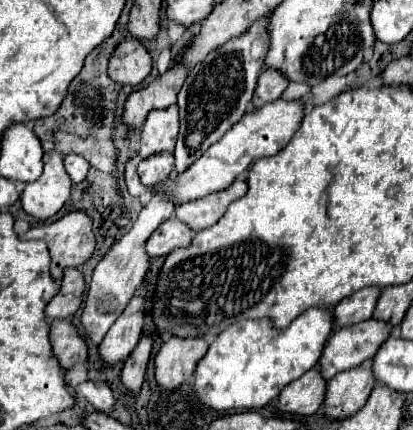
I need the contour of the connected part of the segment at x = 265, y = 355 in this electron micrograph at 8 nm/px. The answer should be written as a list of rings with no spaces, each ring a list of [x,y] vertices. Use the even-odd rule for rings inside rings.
[[[309,308],[309,312],[293,320],[285,330],[273,328],[269,320],[241,320],[233,324],[233,328],[225,328],[197,362],[193,394],[203,406],[217,412],[267,406],[289,382],[297,380],[317,364],[321,348],[333,332],[329,312],[331,310],[325,308]]]

